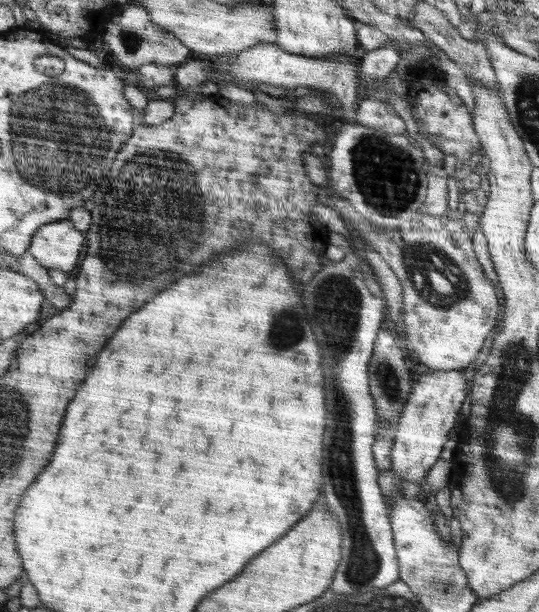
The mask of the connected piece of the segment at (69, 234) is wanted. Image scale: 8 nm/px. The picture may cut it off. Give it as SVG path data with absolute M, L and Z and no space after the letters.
M68 219L49 223L38 230L29 251L42 267L68 272L76 267L82 245L84 235Z

